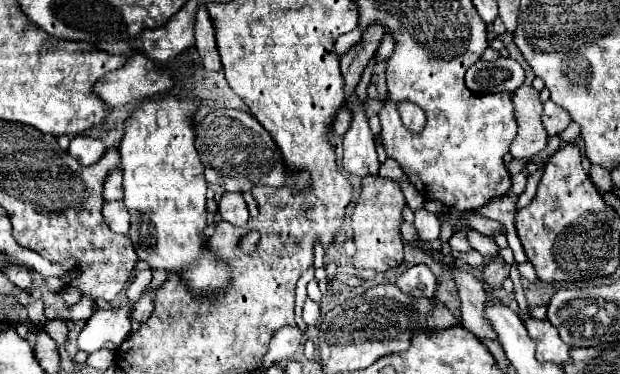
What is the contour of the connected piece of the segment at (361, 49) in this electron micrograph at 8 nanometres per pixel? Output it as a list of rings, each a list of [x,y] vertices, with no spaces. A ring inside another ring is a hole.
[[[370,25],[370,29],[366,29],[364,33],[364,41],[354,45],[342,59],[340,59],[340,69],[342,69],[342,77],[344,77],[344,93],[346,93],[346,101],[350,99],[350,95],[354,93],[356,85],[362,79],[362,73],[368,65],[368,61],[374,57],[380,41],[384,37],[384,27],[382,25]]]

